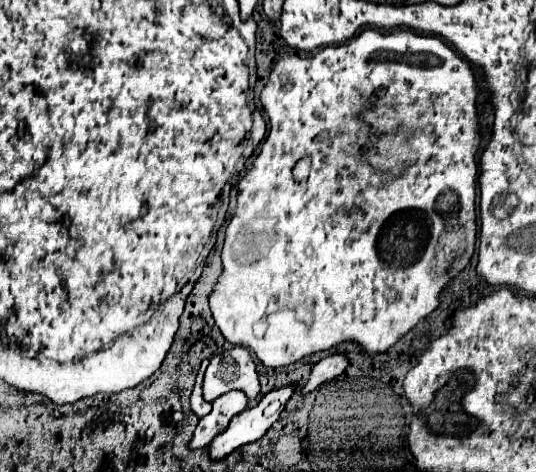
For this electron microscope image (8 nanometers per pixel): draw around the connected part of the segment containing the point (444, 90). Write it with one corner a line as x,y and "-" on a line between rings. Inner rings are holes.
362,29
358,35
354,35
354,39
346,41
346,43
328,45
328,47
320,49
318,53
304,55
304,57
288,53
274,63
274,69
272,69
270,77
266,79
262,95
260,95
264,113
268,117
270,131
264,139
264,145
258,153
258,157
252,163
252,169
238,181
238,205
236,205
236,213
230,219
230,225
226,227
226,241
222,247
222,273
214,285
214,291
210,293
210,311
212,311
214,323
220,329
220,333
224,335
224,339
232,345
248,347
252,353
256,353
256,357
262,361
264,367
272,367
272,369
288,367
288,365
300,361
302,357
310,357
314,353
328,351
336,345
348,343
348,341
358,343
360,353
364,353
366,357
376,357
380,353
386,353
420,319
424,319
428,313
432,313
440,305
440,295
450,287
452,279
458,277
464,271
464,267
470,263
470,259
474,255
474,245
476,245
476,213
474,213
476,175
478,175
476,151
478,151
478,145
482,139
480,127
478,127
478,113
476,113
478,75
466,59
462,59
458,53
454,53
454,49
450,49
442,39
438,39
438,41
436,39
438,37
434,37
434,35
426,35
426,41
424,41
424,39
420,39
420,33
412,33
408,29
400,29
400,31
-
404,81
408,87
414,87
418,93
432,93
432,99
434,99
434,125
432,125
430,133
420,131
418,135
414,135
410,139
412,147
418,149
418,155
420,155
418,163
412,167
406,167
404,177
400,177
398,181
394,181
390,185
382,186
382,181
378,187
356,183
354,193
350,191
350,193
346,193
346,197
344,197
344,193
333,193
326,199
324,193
334,191
332,187
338,179
336,173
340,167
338,159
342,159
340,153
354,153
358,159
361,157
361,150
353,148
353,145
351,148
333,148
332,146
332,140
340,133
340,127
346,125
346,117
358,115
370,107
362,95
368,95
372,101
378,101
382,97
382,89
388,83
404,83
-
341,207
344,207
344,213
339,214
338,209

